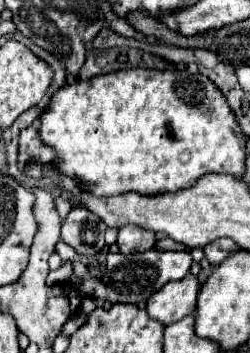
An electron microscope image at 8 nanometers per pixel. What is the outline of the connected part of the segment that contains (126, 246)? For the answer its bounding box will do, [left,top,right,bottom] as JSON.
[117,225,157,255]

